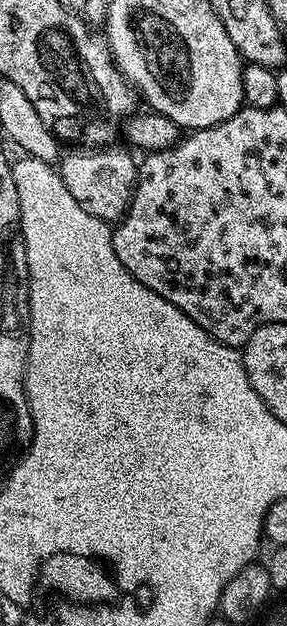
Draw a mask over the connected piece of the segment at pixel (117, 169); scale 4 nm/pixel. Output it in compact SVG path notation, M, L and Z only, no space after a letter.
M98 146L93 150L70 150L61 157L60 175L64 186L72 193L72 198L88 214L107 222L117 222L126 213L130 199L134 197L134 183L138 181L138 164L129 156L131 153L125 147Z

